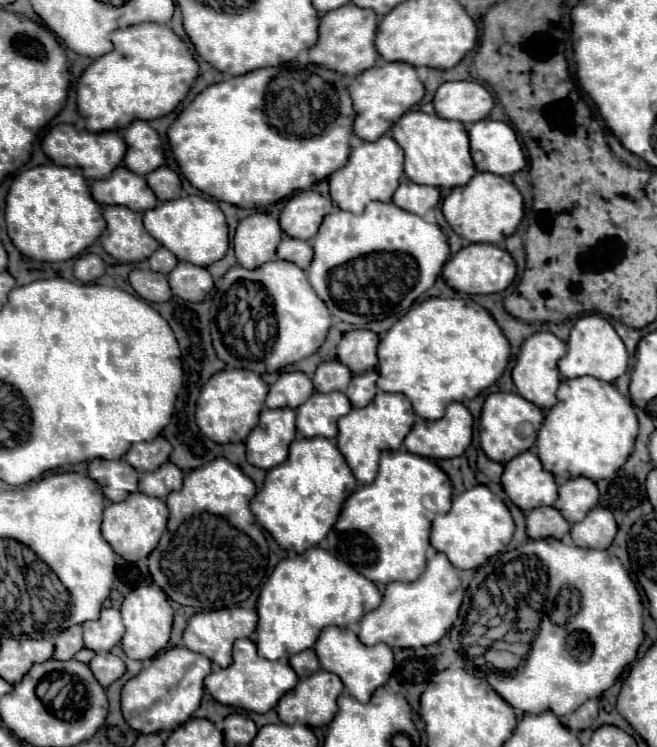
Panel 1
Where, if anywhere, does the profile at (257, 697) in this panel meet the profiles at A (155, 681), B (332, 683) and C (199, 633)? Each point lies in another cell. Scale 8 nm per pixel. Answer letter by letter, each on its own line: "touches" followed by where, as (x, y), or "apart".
A: touches (204, 678)
B: touches (285, 692)
C: touches (231, 652)

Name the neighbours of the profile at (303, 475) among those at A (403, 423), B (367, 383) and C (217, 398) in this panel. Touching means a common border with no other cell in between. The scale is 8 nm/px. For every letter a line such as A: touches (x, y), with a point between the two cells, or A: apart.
A: touches (346, 462)
B: apart
C: apart

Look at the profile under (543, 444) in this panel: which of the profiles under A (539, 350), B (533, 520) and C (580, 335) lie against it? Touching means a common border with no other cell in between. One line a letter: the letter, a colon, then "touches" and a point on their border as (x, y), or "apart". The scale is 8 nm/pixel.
A: touches (556, 396)
B: apart
C: touches (589, 376)

